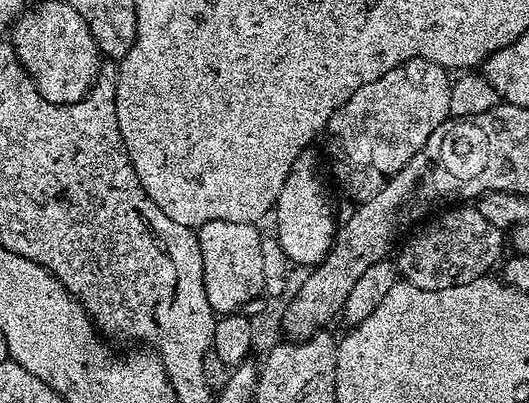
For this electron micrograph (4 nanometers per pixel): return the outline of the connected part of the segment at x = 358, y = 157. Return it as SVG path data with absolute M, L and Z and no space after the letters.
M411 59L378 77L378 81L362 85L362 89L358 89L354 97L338 108L334 117L330 117L326 128L328 159L332 162L330 175L334 183L336 178L337 185L350 198L356 199L357 204L374 197L374 193L378 193L378 189L382 189L382 185L386 185L386 181L390 181L390 177L394 177L394 173L398 173L398 169L402 169L402 165L406 165L406 161L410 161L410 157L414 157L414 153L418 153L418 149L430 141L430 133L434 133L438 125L450 118L453 80L448 79L448 75L449 72L434 61Z

